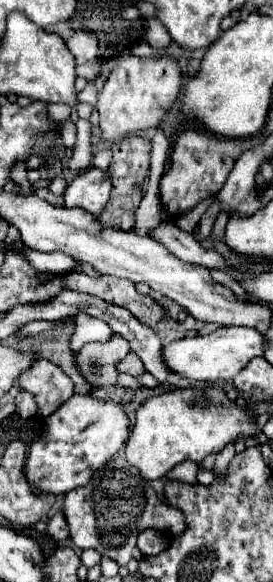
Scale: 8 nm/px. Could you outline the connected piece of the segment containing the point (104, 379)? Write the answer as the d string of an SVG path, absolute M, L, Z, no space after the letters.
M113 333L107 341L85 343L79 353L71 353L77 373L93 387L117 385L117 363L129 353L129 341Z

